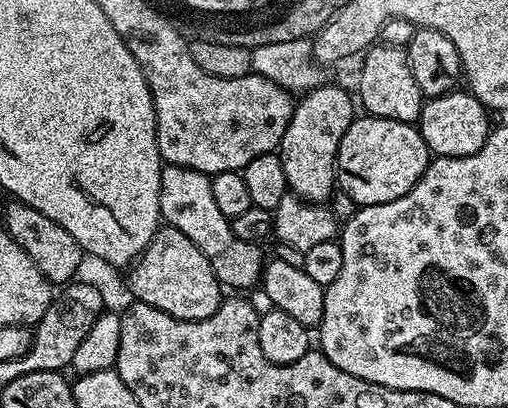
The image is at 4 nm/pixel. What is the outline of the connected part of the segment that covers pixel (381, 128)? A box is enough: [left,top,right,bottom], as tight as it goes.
[337,116,431,207]

